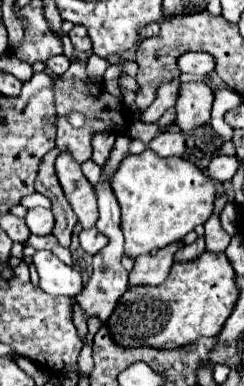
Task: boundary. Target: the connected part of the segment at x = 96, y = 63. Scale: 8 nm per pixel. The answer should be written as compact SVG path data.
M91 55L89 57L89 63L87 63L87 71L89 71L89 75L91 77L95 77L95 79L103 79L103 73L105 73L105 69L109 67L109 61L107 59L101 59L99 55Z

